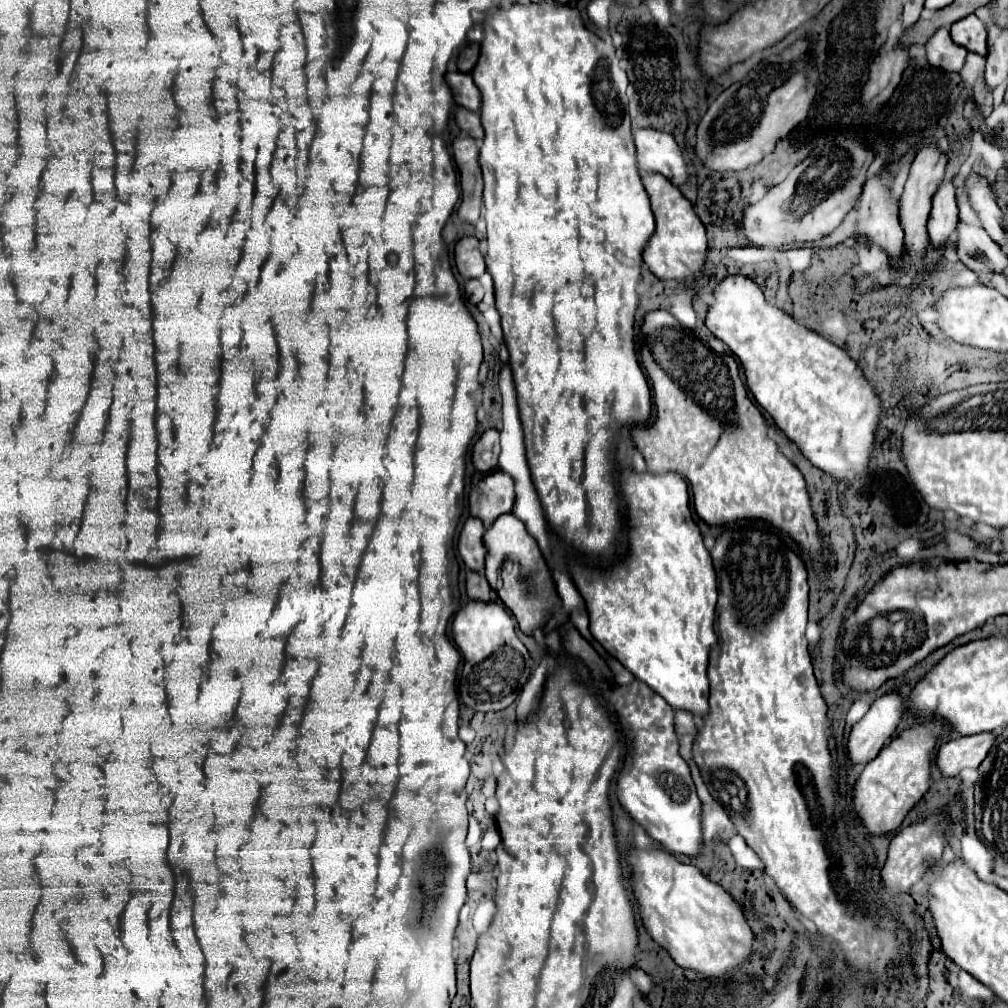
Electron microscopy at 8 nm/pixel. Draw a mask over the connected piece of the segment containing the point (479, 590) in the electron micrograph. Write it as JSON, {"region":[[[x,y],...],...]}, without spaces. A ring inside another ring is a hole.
{"region":[[[473,571],[467,573],[467,595],[473,601],[483,601],[483,603],[493,601],[493,591],[485,581],[483,573],[473,573]]]}

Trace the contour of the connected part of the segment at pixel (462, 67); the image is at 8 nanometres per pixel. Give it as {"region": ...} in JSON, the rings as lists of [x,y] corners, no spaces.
{"region":[[[469,43],[467,47],[463,47],[461,53],[459,53],[459,57],[457,57],[457,67],[459,67],[459,71],[471,73],[473,67],[477,65],[479,51],[481,51],[481,45],[479,45],[479,43]]]}

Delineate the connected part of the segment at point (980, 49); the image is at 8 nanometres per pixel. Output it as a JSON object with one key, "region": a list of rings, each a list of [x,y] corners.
{"region":[[[967,15],[953,23],[951,37],[957,45],[965,47],[967,51],[985,55],[987,53],[987,27],[977,15]]]}

